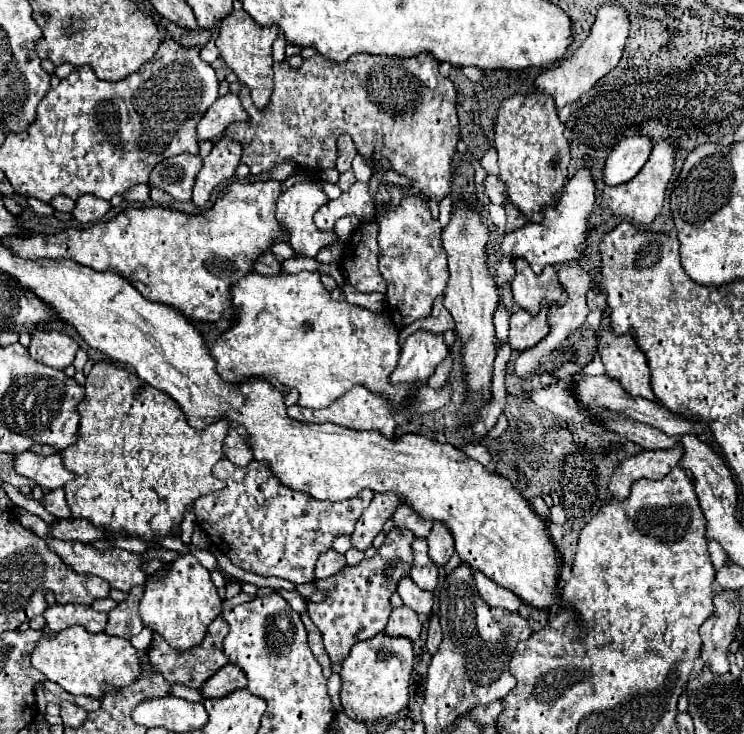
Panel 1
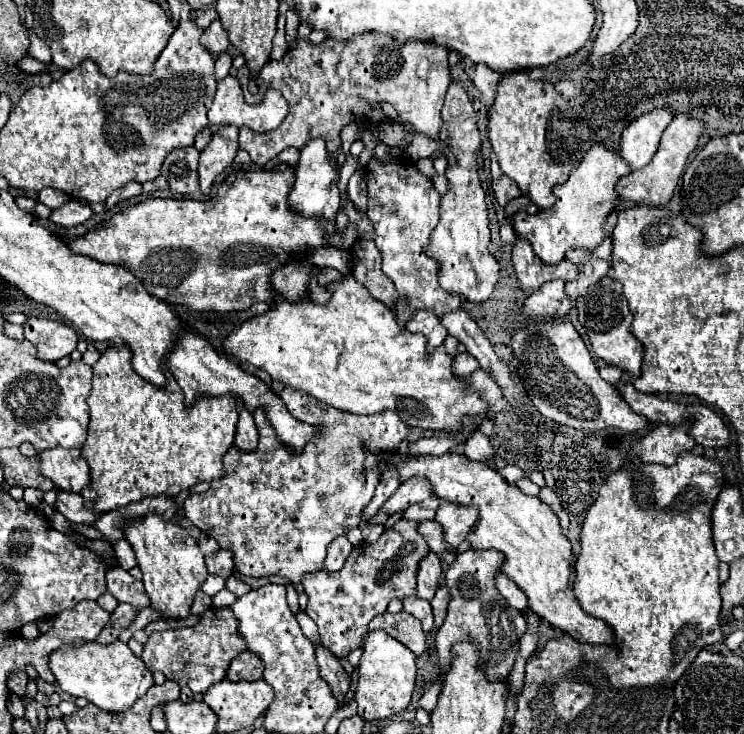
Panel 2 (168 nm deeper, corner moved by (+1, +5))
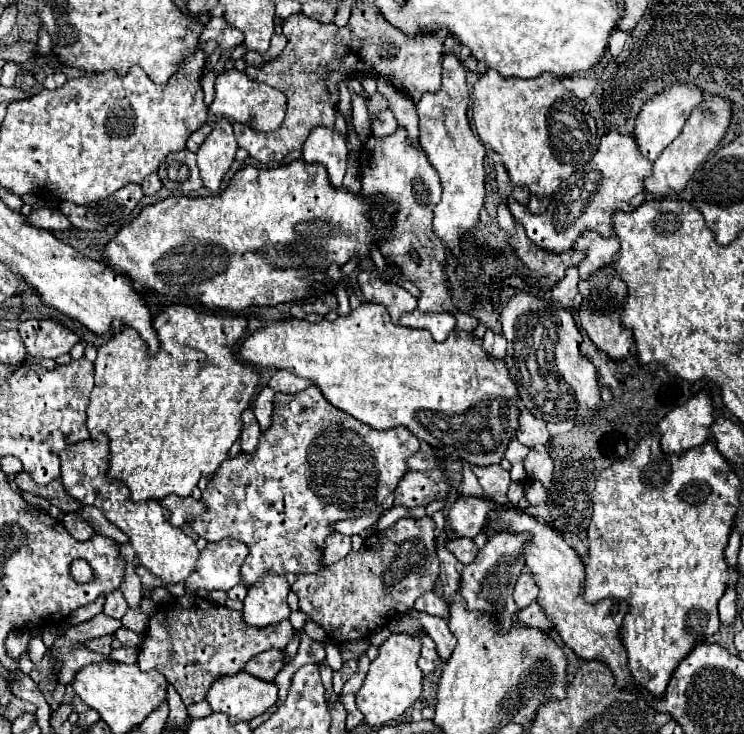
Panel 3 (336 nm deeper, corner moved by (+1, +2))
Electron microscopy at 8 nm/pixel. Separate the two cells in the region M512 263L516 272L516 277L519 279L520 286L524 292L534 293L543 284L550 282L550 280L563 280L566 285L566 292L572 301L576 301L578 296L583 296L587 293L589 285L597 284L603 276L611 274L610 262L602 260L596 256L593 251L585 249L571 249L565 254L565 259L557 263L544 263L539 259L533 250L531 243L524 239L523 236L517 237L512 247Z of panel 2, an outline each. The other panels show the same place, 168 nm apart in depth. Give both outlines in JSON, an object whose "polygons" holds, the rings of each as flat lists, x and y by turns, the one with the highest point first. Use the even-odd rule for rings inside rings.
{"polygons":[[[523,236,517,237,512,247,512,263,524,292,534,293,550,280,570,282,578,275,579,266,571,260,544,263,533,250,531,243]],[[571,249,565,254,566,260,571,260,579,266,578,275,570,282,566,282,567,295,572,301,587,293,589,285,597,284,603,276,611,274,610,262,602,260,593,251,585,249]]]}

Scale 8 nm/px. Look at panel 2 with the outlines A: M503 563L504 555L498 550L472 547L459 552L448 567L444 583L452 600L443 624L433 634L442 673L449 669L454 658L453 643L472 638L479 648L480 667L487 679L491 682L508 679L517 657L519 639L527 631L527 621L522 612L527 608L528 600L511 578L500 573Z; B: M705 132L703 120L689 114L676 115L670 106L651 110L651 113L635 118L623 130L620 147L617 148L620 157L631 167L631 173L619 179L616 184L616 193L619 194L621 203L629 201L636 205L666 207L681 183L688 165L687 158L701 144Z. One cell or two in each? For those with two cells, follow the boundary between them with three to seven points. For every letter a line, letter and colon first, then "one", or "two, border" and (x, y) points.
A: two, border (499, 573), (495, 576), (495, 587), (498, 593), (521, 613)
B: two, border (676, 115), (662, 132), (657, 149), (650, 160), (639, 169), (631, 171)

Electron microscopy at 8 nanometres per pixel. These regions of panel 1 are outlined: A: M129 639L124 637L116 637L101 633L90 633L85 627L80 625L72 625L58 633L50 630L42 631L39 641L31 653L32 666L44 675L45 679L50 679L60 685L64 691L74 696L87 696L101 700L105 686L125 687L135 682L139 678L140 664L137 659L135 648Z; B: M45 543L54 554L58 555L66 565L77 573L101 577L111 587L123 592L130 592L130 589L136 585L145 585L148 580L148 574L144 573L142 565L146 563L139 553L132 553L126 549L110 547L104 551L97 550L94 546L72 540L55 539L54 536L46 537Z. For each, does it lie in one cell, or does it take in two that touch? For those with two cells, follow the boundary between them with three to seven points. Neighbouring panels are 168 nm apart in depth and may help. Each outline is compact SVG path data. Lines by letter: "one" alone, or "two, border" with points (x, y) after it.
A: one
B: one

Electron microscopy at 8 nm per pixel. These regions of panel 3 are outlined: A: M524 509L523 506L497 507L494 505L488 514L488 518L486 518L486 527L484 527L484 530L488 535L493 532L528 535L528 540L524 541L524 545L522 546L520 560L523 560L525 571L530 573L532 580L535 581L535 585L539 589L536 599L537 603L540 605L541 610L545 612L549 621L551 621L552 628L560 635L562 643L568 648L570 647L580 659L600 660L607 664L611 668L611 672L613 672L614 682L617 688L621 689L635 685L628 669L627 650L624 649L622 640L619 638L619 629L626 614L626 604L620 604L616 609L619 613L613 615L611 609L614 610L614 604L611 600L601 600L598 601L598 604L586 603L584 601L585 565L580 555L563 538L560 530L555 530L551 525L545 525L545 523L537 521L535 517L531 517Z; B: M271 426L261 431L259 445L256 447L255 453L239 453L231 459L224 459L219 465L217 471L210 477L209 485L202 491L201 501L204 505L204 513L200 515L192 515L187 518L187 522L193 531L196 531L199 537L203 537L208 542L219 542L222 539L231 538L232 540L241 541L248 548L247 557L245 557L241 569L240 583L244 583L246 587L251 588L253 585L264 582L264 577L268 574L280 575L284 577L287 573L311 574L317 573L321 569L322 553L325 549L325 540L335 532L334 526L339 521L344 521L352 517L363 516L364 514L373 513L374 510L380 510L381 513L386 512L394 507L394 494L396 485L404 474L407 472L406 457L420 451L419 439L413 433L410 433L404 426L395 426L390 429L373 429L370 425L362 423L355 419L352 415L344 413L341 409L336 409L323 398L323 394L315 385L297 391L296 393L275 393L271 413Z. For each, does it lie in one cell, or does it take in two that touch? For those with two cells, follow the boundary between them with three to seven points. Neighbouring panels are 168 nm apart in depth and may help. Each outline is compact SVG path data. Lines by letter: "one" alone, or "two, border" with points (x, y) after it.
A: one
B: one

